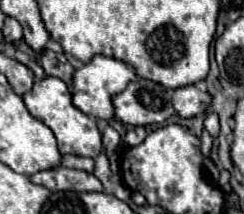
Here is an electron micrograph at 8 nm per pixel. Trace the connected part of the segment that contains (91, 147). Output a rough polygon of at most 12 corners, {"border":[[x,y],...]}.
{"border":[[59,77],[37,79],[23,103],[63,155],[95,159],[101,131]]}

